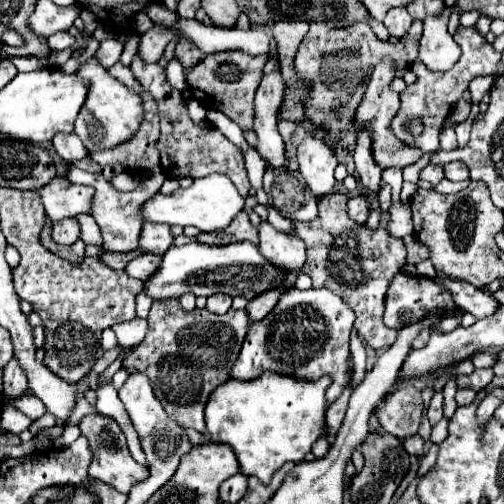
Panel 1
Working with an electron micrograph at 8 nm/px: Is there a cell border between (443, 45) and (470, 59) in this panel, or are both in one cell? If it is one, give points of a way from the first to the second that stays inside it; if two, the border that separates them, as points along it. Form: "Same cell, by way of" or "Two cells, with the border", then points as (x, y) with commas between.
Two cells, with the border (417, 60), (423, 63), (430, 71), (449, 71), (461, 55), (460, 46), (456, 43), (454, 36)

